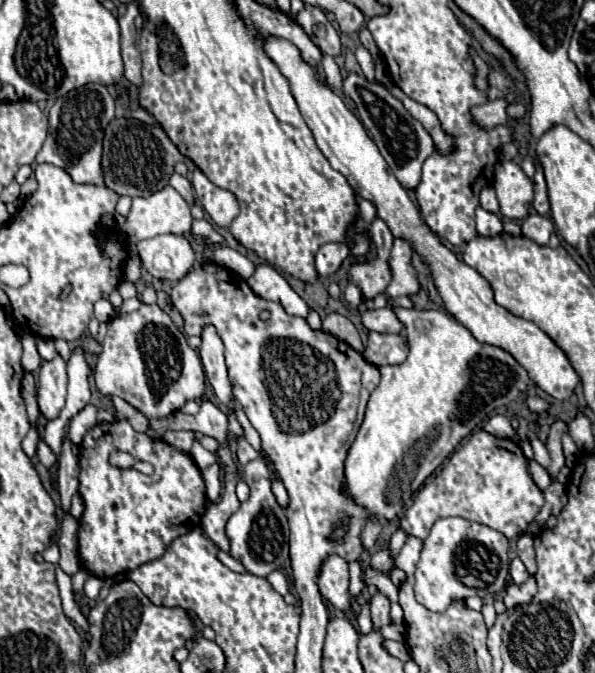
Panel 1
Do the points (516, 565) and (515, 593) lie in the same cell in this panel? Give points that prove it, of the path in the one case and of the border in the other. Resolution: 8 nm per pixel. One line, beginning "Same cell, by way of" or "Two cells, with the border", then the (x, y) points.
Two cells, with the border (510, 582), (516, 584), (523, 584), (529, 578), (529, 575)

